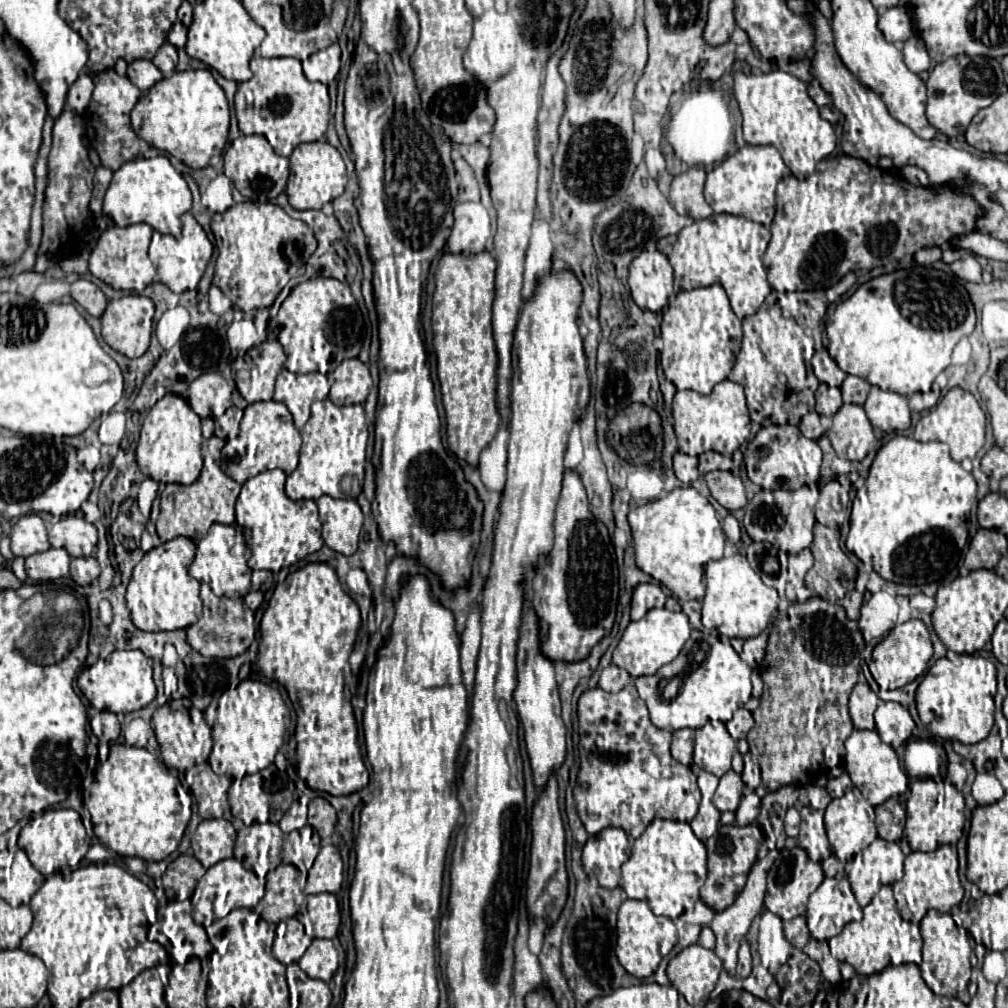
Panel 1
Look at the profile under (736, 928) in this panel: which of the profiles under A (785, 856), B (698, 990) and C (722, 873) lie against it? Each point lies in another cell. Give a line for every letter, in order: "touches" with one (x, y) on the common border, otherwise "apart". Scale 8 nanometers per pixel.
A: touches (766, 879)
B: touches (719, 958)
C: touches (741, 890)

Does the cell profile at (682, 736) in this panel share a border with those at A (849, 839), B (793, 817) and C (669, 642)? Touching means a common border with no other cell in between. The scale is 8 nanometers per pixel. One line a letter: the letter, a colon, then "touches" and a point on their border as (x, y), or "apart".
A: apart
B: apart
C: apart

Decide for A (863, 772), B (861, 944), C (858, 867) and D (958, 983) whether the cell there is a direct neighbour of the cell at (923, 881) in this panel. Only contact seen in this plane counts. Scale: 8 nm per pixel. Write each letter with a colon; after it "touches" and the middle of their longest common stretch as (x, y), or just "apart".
A: apart
B: touches (898, 909)
C: touches (903, 871)
D: touches (933, 909)

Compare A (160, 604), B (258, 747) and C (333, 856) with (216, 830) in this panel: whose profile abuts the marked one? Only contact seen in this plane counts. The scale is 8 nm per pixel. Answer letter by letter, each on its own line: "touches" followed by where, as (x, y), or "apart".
A: apart
B: apart
C: apart

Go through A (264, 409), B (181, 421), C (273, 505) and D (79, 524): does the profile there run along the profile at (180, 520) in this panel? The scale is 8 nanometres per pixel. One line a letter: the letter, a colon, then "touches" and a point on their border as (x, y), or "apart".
A: touches (223, 471)
B: touches (200, 471)
C: touches (235, 504)
D: apart

